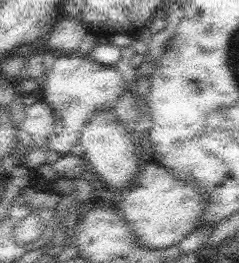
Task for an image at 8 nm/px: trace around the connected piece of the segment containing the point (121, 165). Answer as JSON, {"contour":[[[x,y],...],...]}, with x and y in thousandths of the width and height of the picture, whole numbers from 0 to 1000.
{"contour":[[[481,395],[397,418],[364,456],[356,487],[339,494],[331,548],[356,563],[356,608],[372,616],[381,646],[456,707],[456,715],[531,715],[531,700],[573,669],[582,639],[565,616],[565,517],[523,487],[515,464],[490,456]]]}

